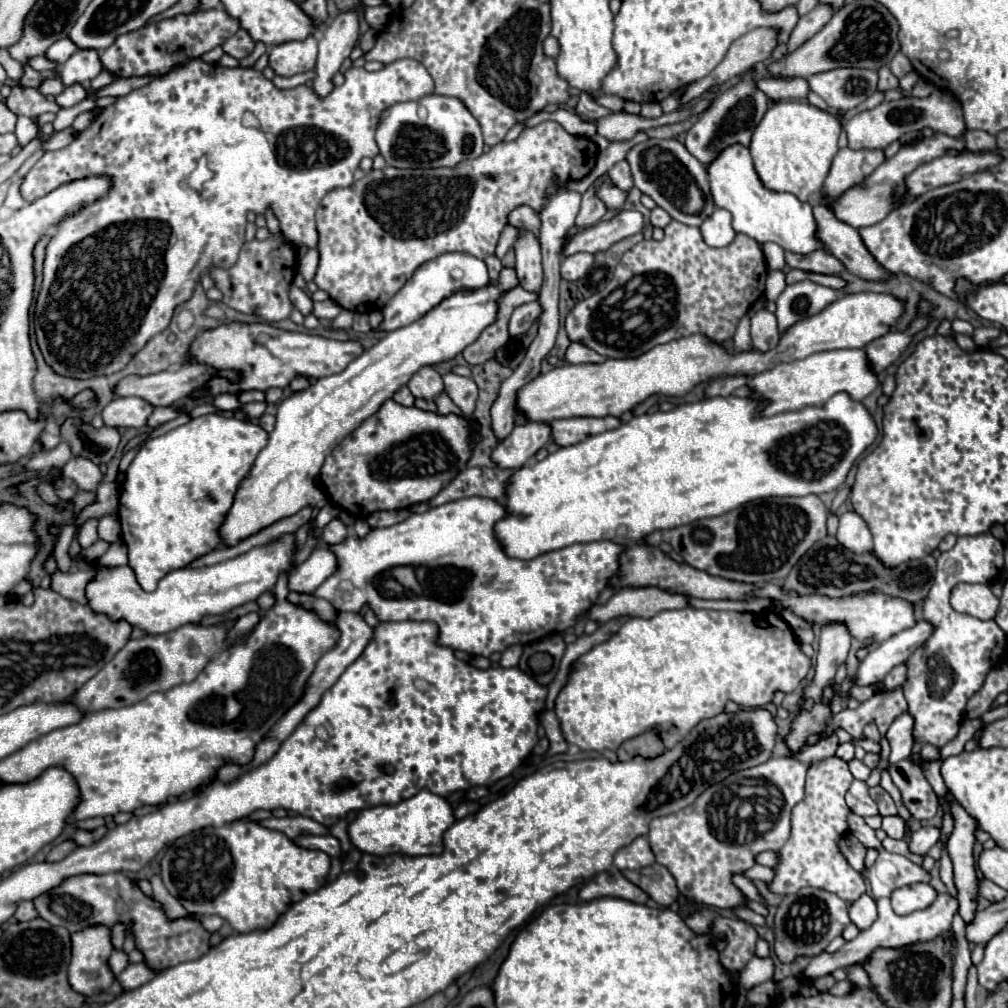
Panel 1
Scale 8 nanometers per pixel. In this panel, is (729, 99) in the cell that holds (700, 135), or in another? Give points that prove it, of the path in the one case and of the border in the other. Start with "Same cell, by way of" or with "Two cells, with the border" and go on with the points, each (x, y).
Same cell, by way of (708, 123)

